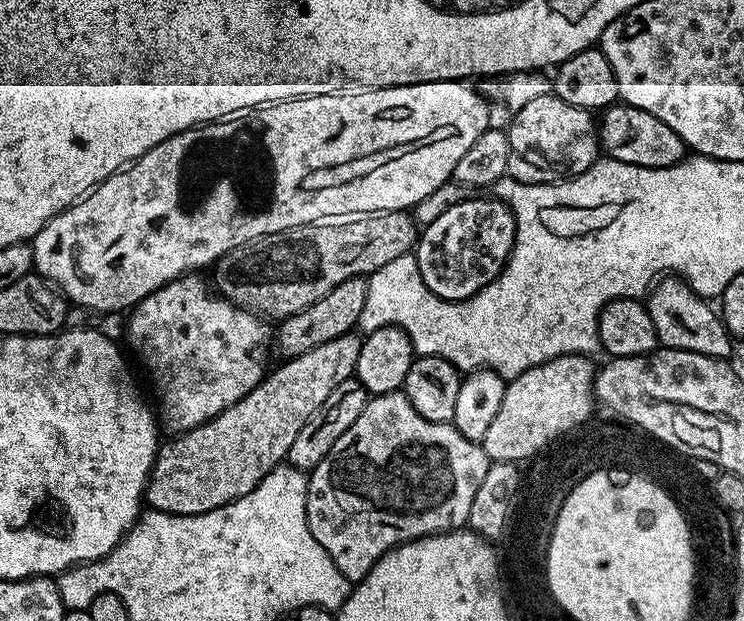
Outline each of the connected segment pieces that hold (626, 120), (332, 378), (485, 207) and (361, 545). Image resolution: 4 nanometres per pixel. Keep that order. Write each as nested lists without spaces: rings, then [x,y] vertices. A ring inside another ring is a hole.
[[[617,102],[611,108],[603,109],[598,120],[598,131],[601,147],[611,159],[634,166],[665,168],[674,166],[686,156],[684,140],[678,138],[678,134],[674,134],[674,130],[670,130],[666,122],[654,118],[654,114],[646,114],[646,110],[631,108],[623,102]]]
[[[356,334],[339,336],[330,342],[322,342],[322,346],[314,346],[314,350],[306,350],[306,354],[285,359],[284,365],[273,367],[263,382],[246,394],[246,398],[234,402],[234,406],[222,410],[222,414],[210,418],[202,426],[168,438],[172,440],[165,439],[156,451],[156,461],[152,463],[152,473],[148,475],[148,484],[144,488],[147,507],[153,512],[175,516],[197,516],[215,508],[225,508],[230,502],[250,494],[250,490],[254,490],[270,470],[287,461],[294,438],[298,438],[302,426],[306,426],[306,422],[319,412],[322,402],[326,402],[342,382],[353,379],[361,343],[361,337],[356,337]]]
[[[476,194],[471,198],[457,200],[450,210],[442,210],[434,218],[434,222],[423,225],[414,249],[418,268],[421,270],[425,286],[443,300],[471,300],[481,292],[487,284],[500,275],[504,263],[512,257],[512,247],[516,241],[516,223],[514,214],[508,205],[488,194]]]
[[[404,391],[372,396],[362,410],[362,414],[358,414],[354,426],[350,426],[350,430],[346,430],[346,434],[342,434],[342,438],[338,438],[338,442],[334,442],[334,446],[330,446],[330,454],[326,454],[326,458],[322,458],[322,462],[318,462],[318,466],[311,469],[308,476],[308,493],[306,494],[306,518],[310,526],[310,534],[314,534],[314,538],[318,538],[318,546],[322,546],[322,550],[326,550],[326,554],[330,554],[330,562],[334,562],[334,566],[338,566],[338,570],[342,570],[342,574],[347,580],[350,582],[362,581],[366,578],[366,574],[370,574],[370,570],[376,565],[378,558],[382,558],[397,544],[405,544],[423,536],[433,536],[436,532],[463,529],[468,523],[470,506],[474,503],[474,494],[478,494],[478,486],[482,486],[482,478],[486,478],[489,463],[488,456],[479,442],[466,438],[451,422],[443,424],[422,418],[422,414],[418,414],[418,410],[414,410],[410,398]]]

